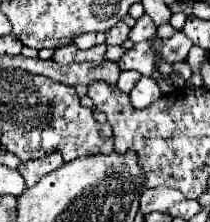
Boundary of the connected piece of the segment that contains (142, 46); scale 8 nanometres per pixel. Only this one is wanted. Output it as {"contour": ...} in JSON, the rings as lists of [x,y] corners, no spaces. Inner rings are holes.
{"contour":[[[178,30],[172,38],[158,38],[154,42],[138,42],[134,48],[130,48],[120,60],[120,70],[138,70],[142,76],[152,76],[152,72],[158,68],[158,62],[178,62],[188,56],[188,50],[192,46],[192,40]]]}

